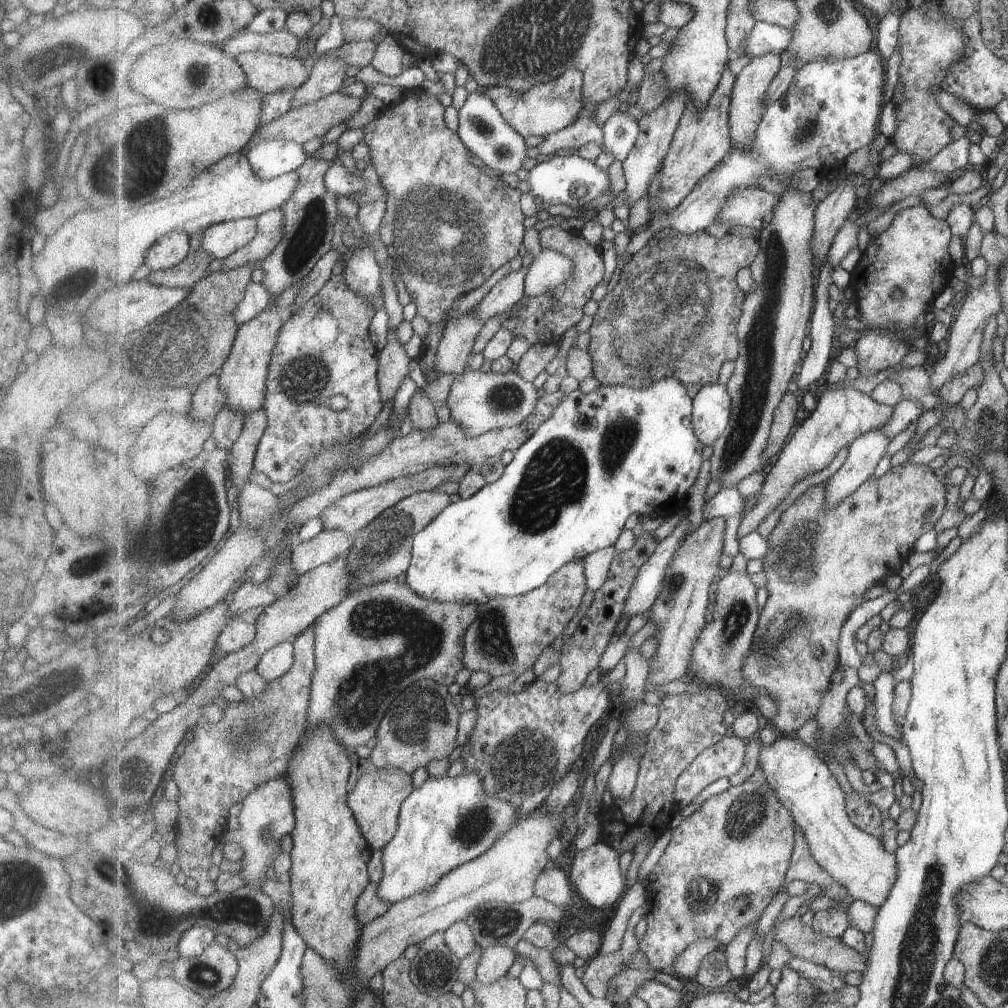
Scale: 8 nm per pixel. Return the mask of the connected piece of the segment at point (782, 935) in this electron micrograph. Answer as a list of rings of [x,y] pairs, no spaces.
[[[800,913],[787,920],[776,921],[776,923],[775,932],[773,933],[774,940],[784,943],[793,955],[843,974],[855,971],[863,974],[867,969],[868,956],[866,954],[847,947],[841,938],[833,939],[825,936],[825,934],[815,932],[809,924],[805,925],[801,922]]]

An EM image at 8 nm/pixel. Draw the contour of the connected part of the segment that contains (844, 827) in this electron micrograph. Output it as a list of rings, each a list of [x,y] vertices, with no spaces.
[[[787,736],[778,739],[775,745],[764,746],[760,765],[781,803],[792,812],[797,826],[801,826],[817,863],[843,887],[846,887],[853,900],[861,900],[880,908],[888,900],[897,882],[898,859],[894,853],[886,850],[881,839],[860,830],[851,821],[847,806],[845,806],[845,792],[839,780],[831,774],[827,762],[821,760],[821,756],[817,754],[817,750],[813,750],[811,746],[798,741],[795,737]]]

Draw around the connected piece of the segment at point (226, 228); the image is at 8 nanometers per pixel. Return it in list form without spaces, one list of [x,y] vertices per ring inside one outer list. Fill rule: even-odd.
[[[257,218],[212,225],[204,230],[200,247],[215,259],[225,259],[243,249],[258,234]]]

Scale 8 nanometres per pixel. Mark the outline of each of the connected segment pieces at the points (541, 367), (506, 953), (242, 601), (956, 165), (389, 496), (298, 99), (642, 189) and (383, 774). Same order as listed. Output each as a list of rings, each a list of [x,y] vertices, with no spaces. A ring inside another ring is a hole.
[[[538,343],[531,345],[519,361],[517,373],[523,379],[533,382],[559,356],[559,350],[559,344]]]
[[[505,946],[485,949],[476,971],[477,981],[485,985],[497,983],[509,972],[517,957],[513,949]]]
[[[247,579],[231,594],[229,602],[230,614],[235,615],[233,618],[258,607],[265,609],[278,600],[265,588],[265,585],[266,583],[257,586]]]
[[[963,136],[948,145],[938,156],[935,156],[929,163],[919,165],[924,169],[930,169],[937,173],[951,173],[961,168],[970,167],[970,149],[972,148],[971,138]]]
[[[468,465],[449,467],[435,466],[415,475],[400,477],[382,483],[381,485],[376,485],[375,487],[368,487],[364,490],[350,493],[340,500],[337,500],[337,502],[329,506],[319,518],[321,519],[324,529],[341,530],[353,537],[355,534],[363,531],[367,526],[370,526],[383,512],[396,506],[405,498],[424,491],[435,491],[435,488],[439,488],[443,482],[453,481],[460,484],[470,470],[471,467]]]
[[[337,54],[331,57],[320,56],[312,67],[312,73],[304,86],[296,90],[292,106],[297,109],[326,98],[328,95],[339,93],[347,76],[349,64]]]
[[[675,93],[671,99],[667,98],[666,102],[658,110],[644,115],[640,120],[640,136],[637,145],[623,162],[624,176],[626,178],[625,203],[629,208],[635,207],[640,199],[648,196],[649,188],[651,188],[651,184],[655,180],[655,174],[659,172],[659,168],[662,168],[665,158],[670,153],[675,132],[679,129],[689,100],[689,95],[686,93]]]
[[[394,767],[377,769],[376,772],[364,774],[358,780],[356,787],[349,794],[348,804],[372,851],[385,849],[395,834],[398,834],[403,802],[406,802],[415,790],[412,776]]]

